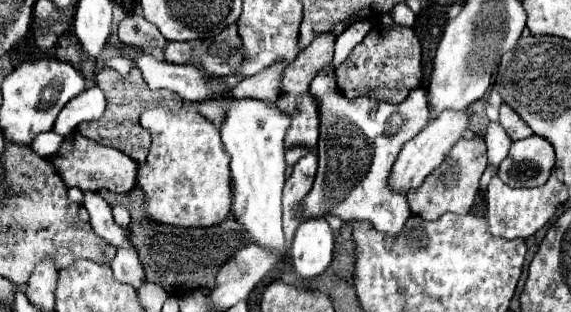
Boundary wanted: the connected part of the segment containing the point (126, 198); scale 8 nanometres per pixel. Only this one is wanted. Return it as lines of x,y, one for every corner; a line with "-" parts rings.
133,189
125,195
111,193
111,191
101,191
101,197
111,205
125,205
131,213
131,243
139,251
139,259
143,263
147,281
161,285
169,295
177,295
183,289
197,289
201,285
213,287
215,275
221,269
221,265
235,255
241,247
249,245
251,239
247,231
235,221
235,217
227,219
225,223
217,227
209,227
207,233
205,229
185,229
185,227
167,227
167,225
157,225
145,215
145,203
143,203
143,193
139,189

